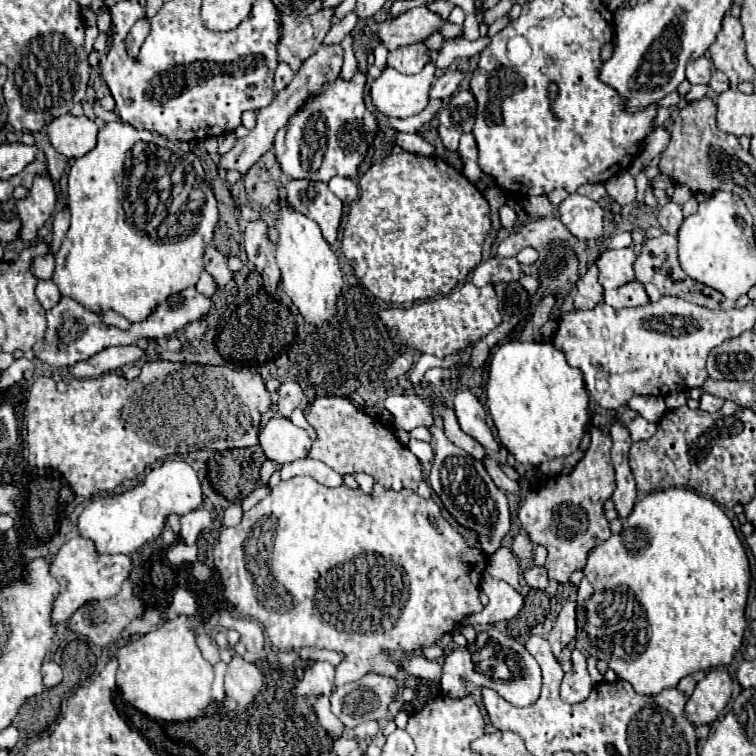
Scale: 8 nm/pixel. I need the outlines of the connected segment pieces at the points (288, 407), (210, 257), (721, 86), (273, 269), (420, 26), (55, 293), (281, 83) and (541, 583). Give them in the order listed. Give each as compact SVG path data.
M284 382L278 388L278 396L280 396L280 400L278 400L278 414L284 416L284 418L290 418L294 408L304 398L304 392L302 392L302 388L296 382Z
M214 246L206 248L204 254L204 270L214 278L216 286L222 288L232 280L232 272L226 266L226 256L222 252L218 252Z
M716 70L714 74L712 74L712 78L710 78L710 88L714 90L714 92L724 92L724 90L728 90L728 78L726 78L726 74L722 74L720 70Z
M252 220L242 230L242 236L248 262L252 262L262 278L276 288L280 284L280 270L276 264L276 246L268 240L268 224L264 220Z
M412 8L398 18L390 20L368 20L362 26L362 42L382 42L388 52L424 42L430 34L434 34L444 20L436 14L432 14L428 8Z
M38 280L38 286L36 286L36 296L38 296L38 302L44 310L50 310L58 304L60 300L60 290L58 286L52 282L52 280Z
M280 62L278 68L276 68L276 90L282 92L290 84L292 78L294 78L294 72L290 70L290 66L284 64L284 62Z
M532 568L524 572L524 580L530 588L540 588L544 590L548 586L548 576L546 576L546 568Z

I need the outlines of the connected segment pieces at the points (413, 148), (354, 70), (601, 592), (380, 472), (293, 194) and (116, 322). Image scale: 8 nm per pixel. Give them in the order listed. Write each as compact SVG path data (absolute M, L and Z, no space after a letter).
M398 132L395 137L395 142L409 152L422 156L434 156L434 153L436 153L435 148L416 133Z
M346 36L346 40L342 42L344 48L344 66L342 66L342 80L352 80L358 74L358 62L352 50L352 36Z
M666 488L648 494L640 502L636 502L632 514L622 522L622 530L618 534L612 534L604 544L598 544L588 552L586 566L582 568L584 578L578 584L578 598L576 598L576 622L578 622L578 634L576 642L594 658L604 660L618 678L628 680L638 694L658 694L664 688L676 686L684 676L702 670L702 668L716 668L726 666L732 662L736 650L741 647L746 628L745 608L748 598L748 588L751 583L750 564L744 550L744 544L740 542L730 518L720 510L720 506L706 498L696 494L688 488Z
M316 398L304 414L308 424L316 430L314 446L308 452L310 458L328 464L342 476L364 472L372 476L374 482L396 492L402 488L418 490L418 484L422 482L422 466L418 458L410 450L406 450L404 444L398 442L396 434L388 426L356 408L348 398Z
M290 180L286 186L286 202L290 208L316 222L328 244L336 242L342 218L342 200L328 190L328 184Z
M104 310L104 312L100 312L100 318L102 318L106 324L110 324L110 326L116 326L116 328L122 328L122 330L130 328L130 322L128 322L126 318L122 318L120 314L112 312L112 310Z

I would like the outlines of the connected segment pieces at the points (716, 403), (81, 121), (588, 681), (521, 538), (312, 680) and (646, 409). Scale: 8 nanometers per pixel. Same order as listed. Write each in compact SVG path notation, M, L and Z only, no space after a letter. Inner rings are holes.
M702 394L702 398L700 398L700 408L704 412L718 412L722 408L722 404L724 404L722 398L716 398L710 394Z
M64 114L48 126L48 140L66 158L78 158L96 146L98 126L86 116Z
M572 650L572 670L564 676L560 686L560 696L568 704L578 704L588 698L594 682L586 670L586 656L580 650Z
M518 534L514 536L514 544L512 544L512 554L518 558L530 558L534 554L534 544L532 540L528 540L526 534Z
M314 662L312 666L306 668L302 680L296 684L292 692L302 696L326 694L332 690L332 682L334 682L334 666L330 662Z
M634 396L630 402L628 402L628 408L636 410L642 418L650 420L650 422L658 422L664 412L666 412L666 404L664 404L664 398L654 398L654 396Z

